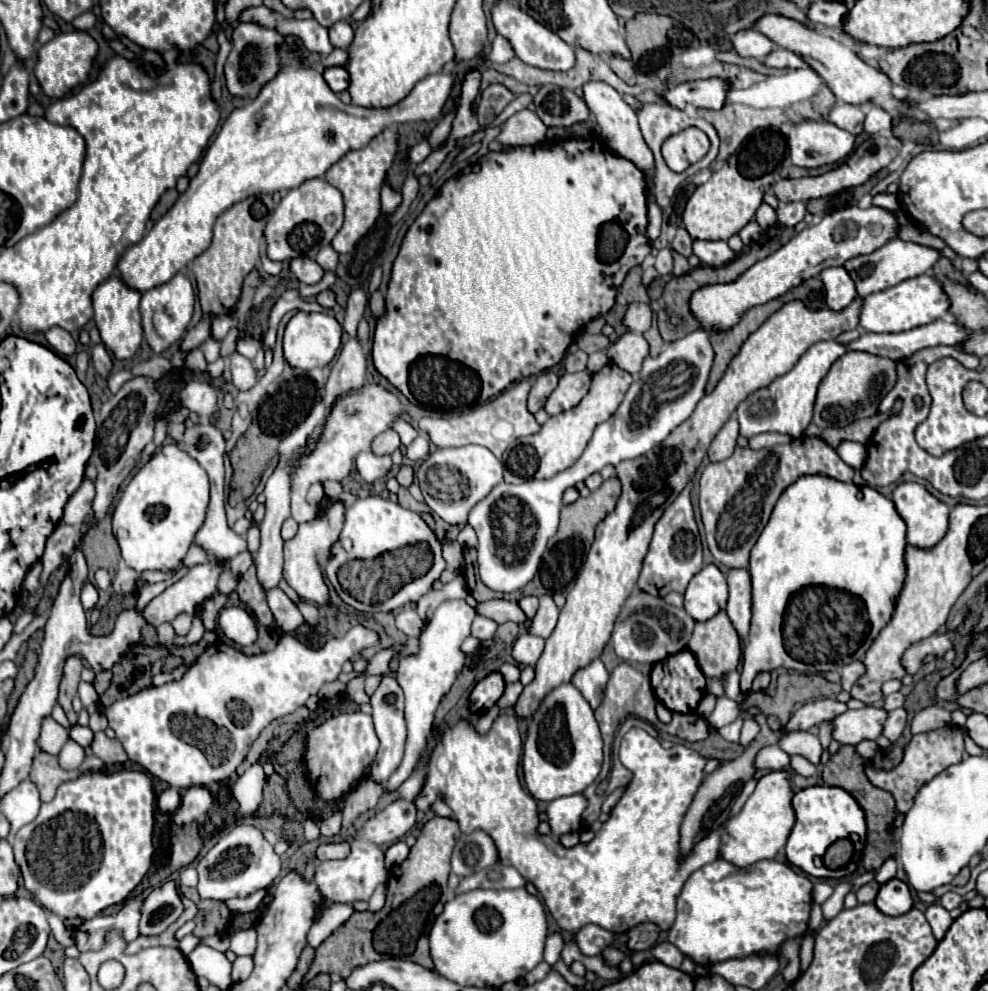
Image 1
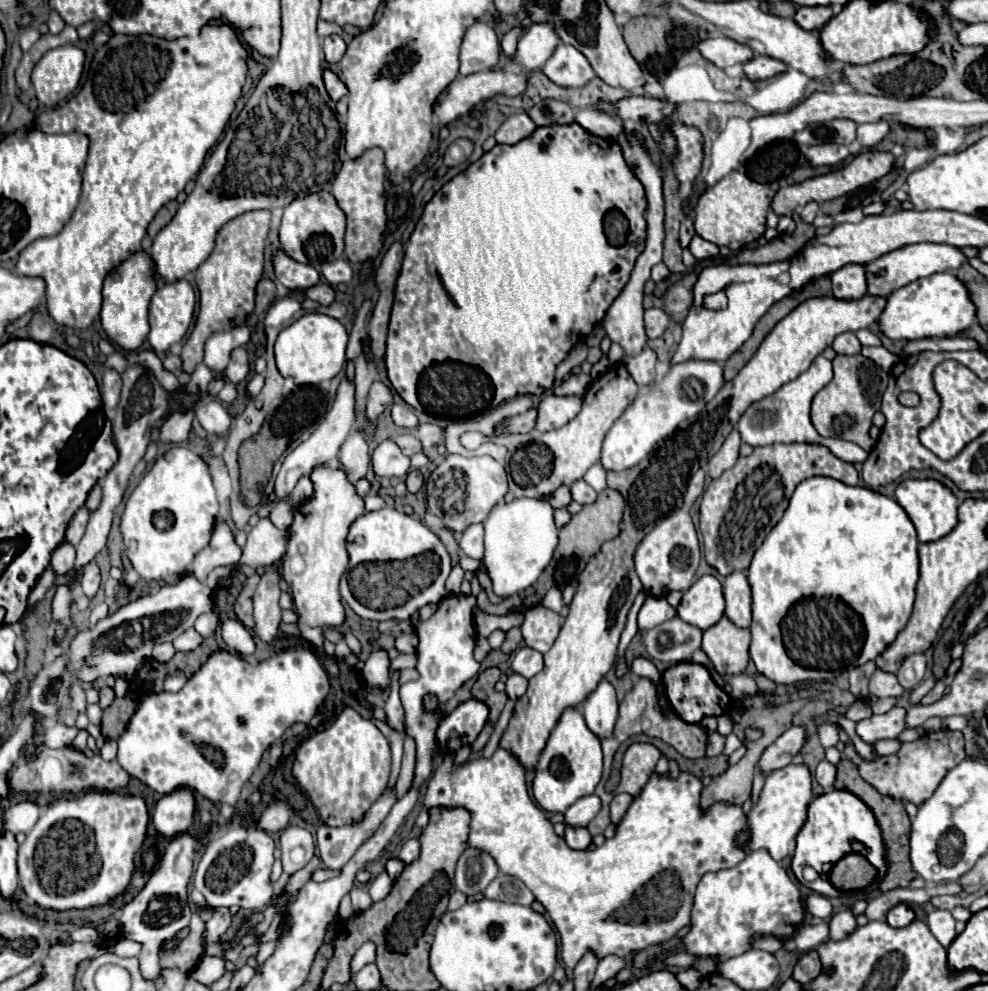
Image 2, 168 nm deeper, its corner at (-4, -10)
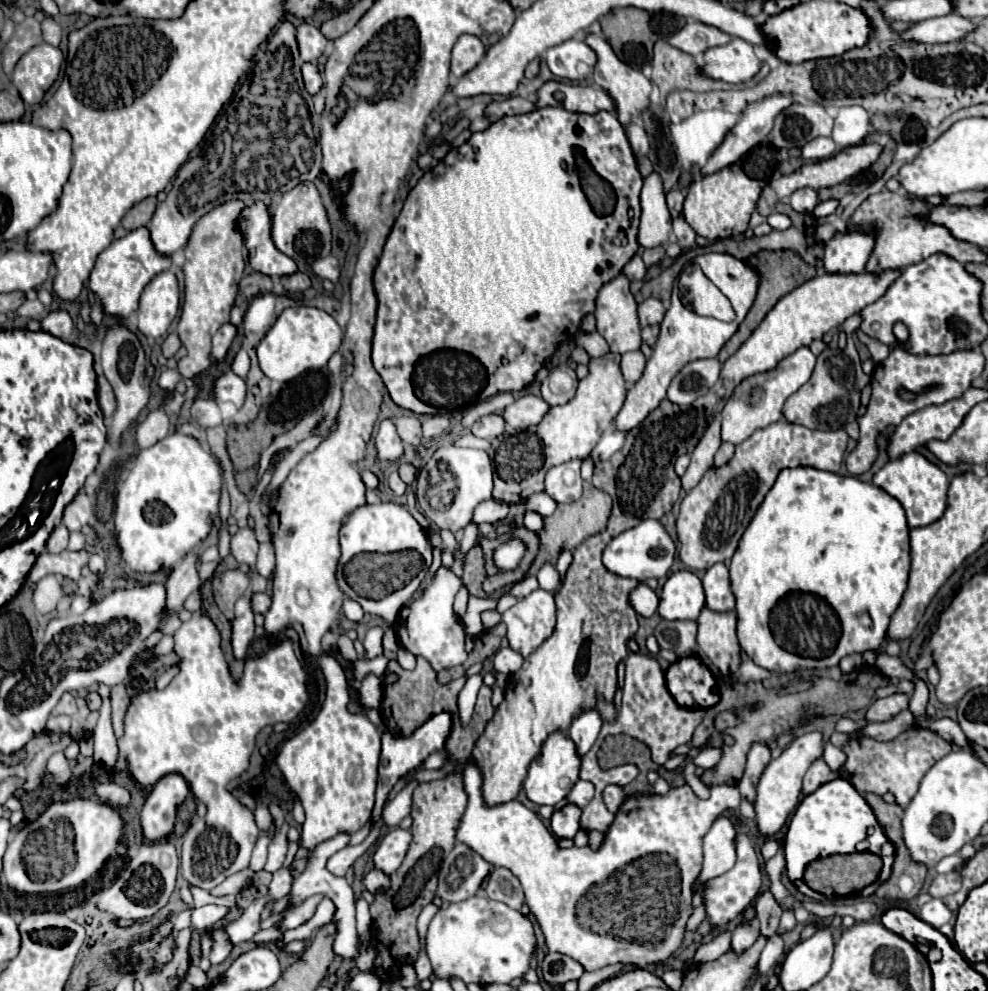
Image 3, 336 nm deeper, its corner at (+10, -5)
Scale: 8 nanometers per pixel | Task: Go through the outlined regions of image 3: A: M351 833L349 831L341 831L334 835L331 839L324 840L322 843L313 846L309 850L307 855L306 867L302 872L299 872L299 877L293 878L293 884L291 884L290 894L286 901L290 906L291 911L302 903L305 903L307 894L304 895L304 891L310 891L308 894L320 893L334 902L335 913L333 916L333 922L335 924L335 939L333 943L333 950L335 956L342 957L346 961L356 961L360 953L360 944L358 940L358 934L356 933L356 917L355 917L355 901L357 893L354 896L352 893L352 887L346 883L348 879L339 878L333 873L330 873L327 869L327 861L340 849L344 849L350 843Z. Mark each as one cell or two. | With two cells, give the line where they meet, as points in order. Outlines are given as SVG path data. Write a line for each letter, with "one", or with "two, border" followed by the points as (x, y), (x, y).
A: one

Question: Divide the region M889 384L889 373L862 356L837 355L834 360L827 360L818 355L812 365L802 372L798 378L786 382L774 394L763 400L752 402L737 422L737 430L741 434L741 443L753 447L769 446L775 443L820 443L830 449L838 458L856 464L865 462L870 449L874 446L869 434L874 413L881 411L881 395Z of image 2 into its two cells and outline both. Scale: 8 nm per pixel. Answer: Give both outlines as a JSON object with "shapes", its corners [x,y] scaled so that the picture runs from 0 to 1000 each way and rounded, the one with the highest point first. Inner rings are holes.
{"shapes":[[[[847,358],[841,364],[843,380],[839,387],[826,397],[821,406],[821,425],[828,438],[850,446],[865,446],[877,455],[885,450],[880,438],[885,417],[892,415],[892,399],[900,387],[900,376],[872,359]]],[[[828,358],[822,368],[812,375],[808,381],[796,385],[783,398],[775,400],[772,404],[761,406],[746,426],[746,434],[750,438],[750,447],[762,451],[778,450],[784,447],[830,447],[840,453],[848,462],[866,468],[876,466],[880,455],[874,454],[865,446],[850,446],[828,438],[821,425],[821,406],[834,390],[840,386],[843,380],[843,368],[835,359]]]]}

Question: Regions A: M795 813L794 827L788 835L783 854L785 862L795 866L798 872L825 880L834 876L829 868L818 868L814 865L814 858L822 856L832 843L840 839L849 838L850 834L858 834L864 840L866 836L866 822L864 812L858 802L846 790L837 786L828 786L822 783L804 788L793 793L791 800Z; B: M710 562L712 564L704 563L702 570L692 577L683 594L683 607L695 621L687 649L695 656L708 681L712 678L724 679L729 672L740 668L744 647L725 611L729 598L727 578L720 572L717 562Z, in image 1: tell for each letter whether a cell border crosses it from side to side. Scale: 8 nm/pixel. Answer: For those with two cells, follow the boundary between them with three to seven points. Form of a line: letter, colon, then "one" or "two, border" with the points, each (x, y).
A: one
B: two, border (724, 610), (718, 611), (704, 621), (695, 621)

